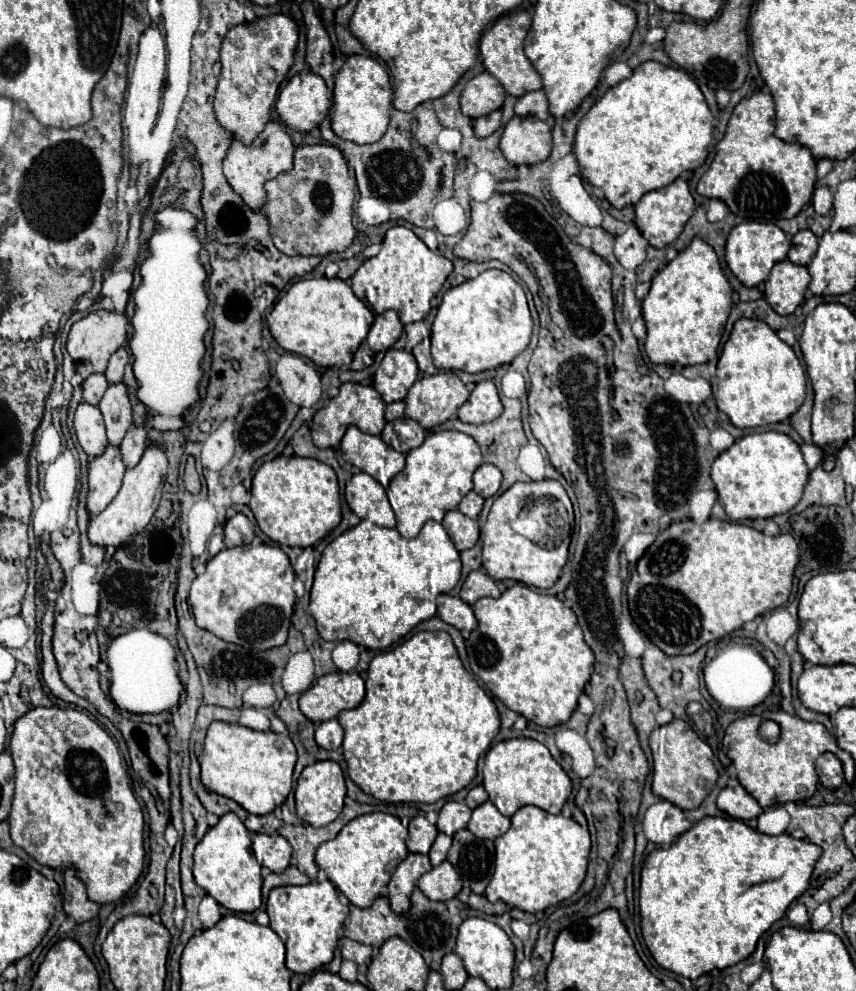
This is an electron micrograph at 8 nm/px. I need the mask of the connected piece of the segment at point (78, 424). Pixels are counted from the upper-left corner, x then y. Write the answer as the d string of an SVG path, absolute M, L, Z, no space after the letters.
M81 402L75 410L75 432L81 448L87 452L89 458L99 456L107 446L105 422L99 406Z

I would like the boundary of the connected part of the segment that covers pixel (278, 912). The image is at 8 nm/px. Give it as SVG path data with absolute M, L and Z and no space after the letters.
M309 882L305 886L279 886L267 898L267 914L271 928L281 936L287 946L287 968L295 974L311 974L333 960L339 930L349 914L341 902L337 888L325 882Z

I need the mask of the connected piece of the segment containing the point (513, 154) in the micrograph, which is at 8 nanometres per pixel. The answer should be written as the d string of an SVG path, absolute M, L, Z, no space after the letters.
M513 116L501 136L501 152L515 166L543 162L551 148L551 128L535 116Z

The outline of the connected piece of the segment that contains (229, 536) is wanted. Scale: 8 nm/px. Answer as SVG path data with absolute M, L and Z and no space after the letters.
M235 514L233 518L227 520L225 524L225 546L233 548L233 546L241 546L241 544L251 544L255 532L253 532L253 524L245 514Z

